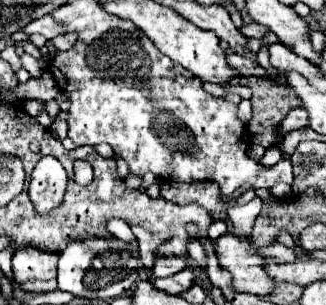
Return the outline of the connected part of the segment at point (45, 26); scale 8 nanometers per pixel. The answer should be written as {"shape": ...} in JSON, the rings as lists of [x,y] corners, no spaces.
{"shape":[[[43,16],[43,18],[39,18],[39,20],[33,20],[29,26],[25,26],[23,28],[23,34],[29,38],[29,36],[33,36],[33,34],[41,34],[41,36],[45,36],[47,40],[51,40],[51,38],[55,38],[55,36],[59,36],[59,34],[65,34],[65,28],[61,26],[61,24],[57,24],[51,16]]]}

